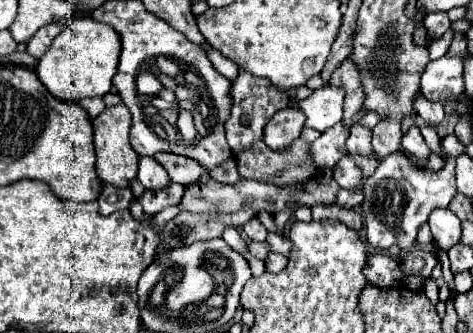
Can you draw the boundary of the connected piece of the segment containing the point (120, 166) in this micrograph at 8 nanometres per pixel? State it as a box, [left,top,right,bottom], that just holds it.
[92,104,138,188]

